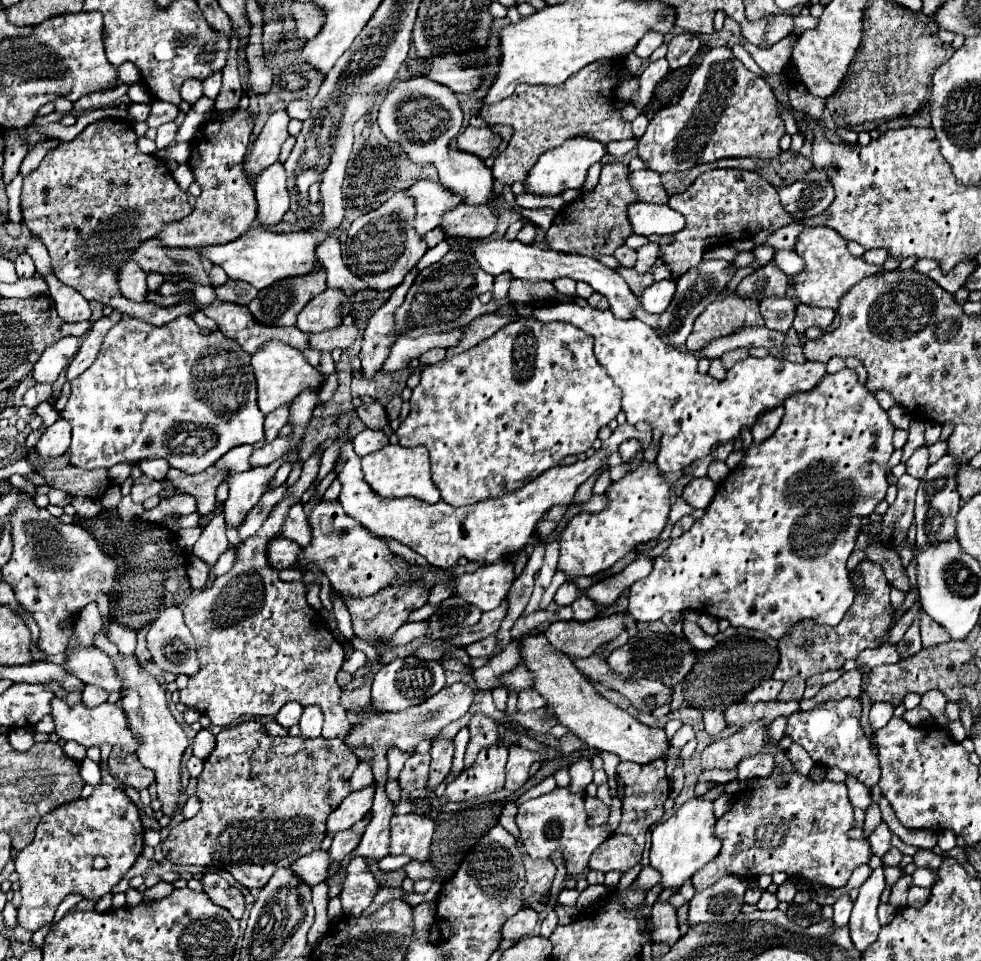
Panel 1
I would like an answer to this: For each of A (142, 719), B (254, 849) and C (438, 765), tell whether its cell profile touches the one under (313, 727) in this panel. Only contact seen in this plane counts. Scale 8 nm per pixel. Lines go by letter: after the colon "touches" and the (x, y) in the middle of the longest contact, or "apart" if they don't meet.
A: apart
B: touches (310, 737)
C: apart

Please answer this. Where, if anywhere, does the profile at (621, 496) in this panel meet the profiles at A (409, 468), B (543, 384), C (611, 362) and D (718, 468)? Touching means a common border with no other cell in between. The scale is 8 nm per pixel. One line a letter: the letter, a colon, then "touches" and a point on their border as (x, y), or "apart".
A: apart
B: apart
C: touches (657, 467)
D: apart

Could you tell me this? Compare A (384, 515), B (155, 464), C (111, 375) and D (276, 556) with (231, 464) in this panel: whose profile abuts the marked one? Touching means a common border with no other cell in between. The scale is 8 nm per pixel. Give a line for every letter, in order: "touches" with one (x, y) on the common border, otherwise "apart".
A: apart
B: apart
C: touches (230, 449)
D: apart

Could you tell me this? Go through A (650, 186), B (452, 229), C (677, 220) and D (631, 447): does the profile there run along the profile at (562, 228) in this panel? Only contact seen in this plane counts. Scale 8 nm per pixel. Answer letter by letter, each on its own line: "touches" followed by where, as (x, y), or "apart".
A: touches (630, 186)
B: apart
C: touches (627, 217)
D: apart

